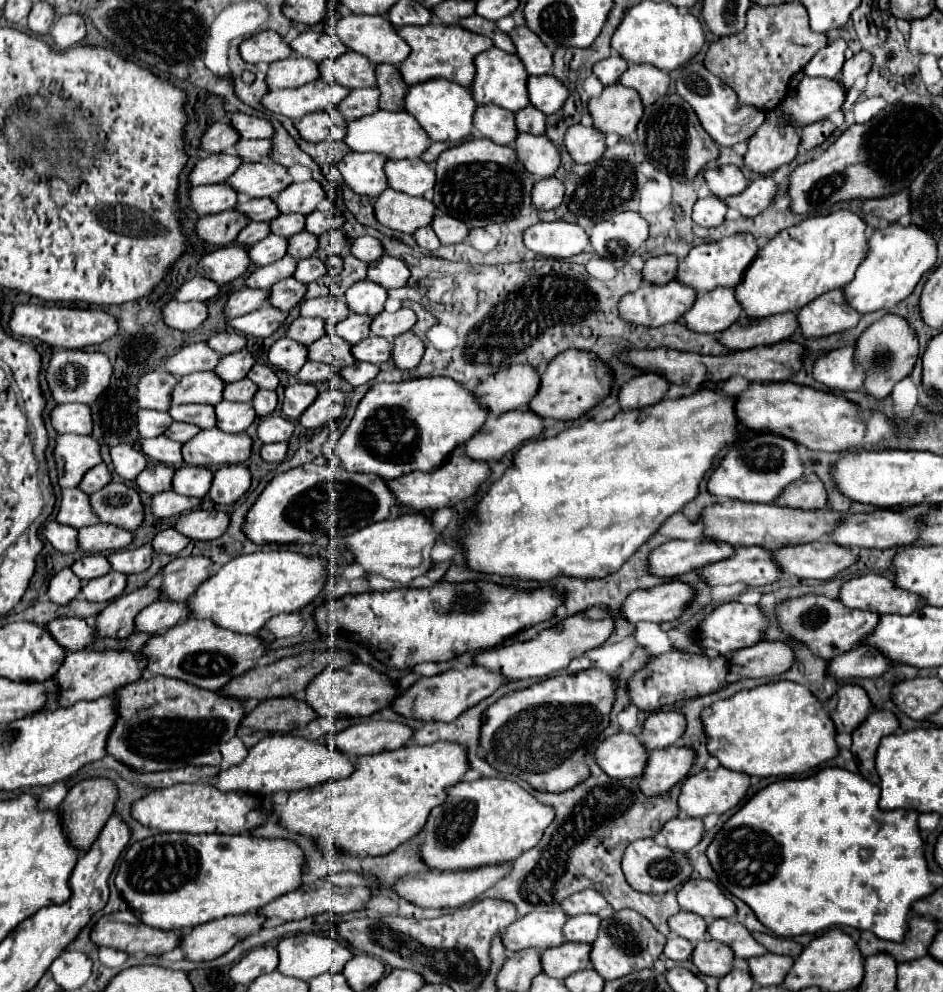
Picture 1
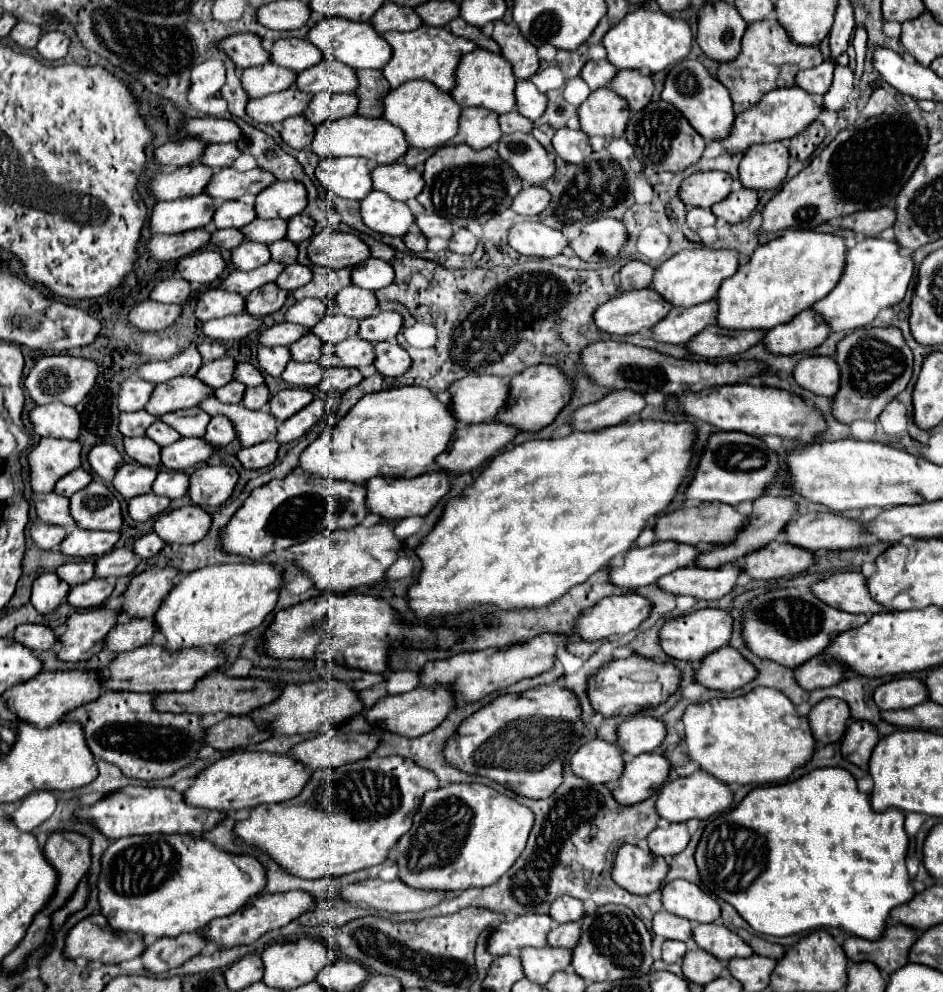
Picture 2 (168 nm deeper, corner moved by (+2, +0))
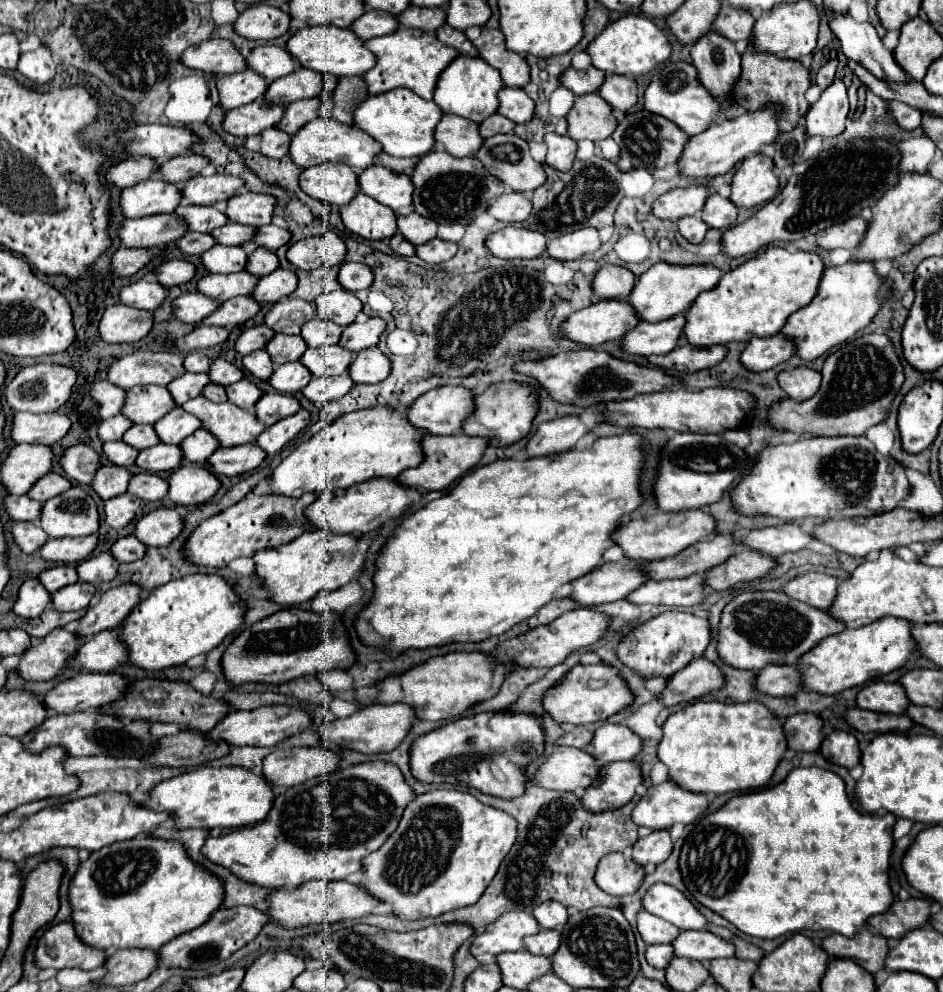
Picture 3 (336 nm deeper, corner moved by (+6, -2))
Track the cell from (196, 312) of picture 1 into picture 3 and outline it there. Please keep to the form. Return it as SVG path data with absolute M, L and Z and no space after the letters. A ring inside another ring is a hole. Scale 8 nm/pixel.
M126 304L108 306L100 320L100 336L104 342L120 344L120 342L138 342L154 326L154 316L148 310L128 308Z

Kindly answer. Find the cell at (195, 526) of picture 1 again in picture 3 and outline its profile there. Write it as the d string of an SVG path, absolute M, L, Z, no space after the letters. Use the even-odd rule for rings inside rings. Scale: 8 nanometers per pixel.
M170 508L144 514L136 524L136 538L146 546L168 546L184 528L184 518Z

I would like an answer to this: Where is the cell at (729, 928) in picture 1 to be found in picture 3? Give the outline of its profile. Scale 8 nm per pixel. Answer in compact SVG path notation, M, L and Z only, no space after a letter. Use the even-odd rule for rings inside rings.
M682 930L672 944L676 956L700 962L714 958L732 958L736 950L732 948L732 944L728 944L728 940L712 934L710 930Z

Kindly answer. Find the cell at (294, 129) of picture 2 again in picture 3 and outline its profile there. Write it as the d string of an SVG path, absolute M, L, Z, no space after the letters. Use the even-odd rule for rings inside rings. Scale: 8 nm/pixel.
M268 128L260 136L262 136L260 154L268 158L284 158L288 154L288 144L292 142L290 134L280 132L280 128Z

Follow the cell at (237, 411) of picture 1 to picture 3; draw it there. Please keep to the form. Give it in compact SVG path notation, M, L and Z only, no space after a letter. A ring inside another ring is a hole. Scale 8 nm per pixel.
M200 428L192 436L188 436L180 446L188 462L202 464L208 460L208 456L212 456L212 452L216 452L216 448L220 448L220 442L212 436L212 432L206 432L204 428Z

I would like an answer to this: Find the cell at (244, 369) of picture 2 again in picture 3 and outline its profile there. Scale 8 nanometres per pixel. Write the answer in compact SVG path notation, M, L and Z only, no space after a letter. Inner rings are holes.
M214 360L208 374L210 374L210 380L220 386L228 386L244 378L244 372L226 360Z

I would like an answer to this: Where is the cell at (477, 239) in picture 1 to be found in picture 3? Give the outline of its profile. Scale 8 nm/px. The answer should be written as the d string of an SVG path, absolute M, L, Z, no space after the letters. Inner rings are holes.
M434 238L434 240L430 240L428 244L416 246L418 258L422 258L424 262L430 262L430 264L446 262L446 260L450 260L456 252L458 252L458 244L446 242L446 240L440 240L440 238Z

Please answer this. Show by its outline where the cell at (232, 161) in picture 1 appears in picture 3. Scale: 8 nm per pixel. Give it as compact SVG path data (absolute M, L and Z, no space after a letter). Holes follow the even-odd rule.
M148 178L122 190L120 206L126 218L142 218L150 214L174 212L180 206L180 186L160 178Z

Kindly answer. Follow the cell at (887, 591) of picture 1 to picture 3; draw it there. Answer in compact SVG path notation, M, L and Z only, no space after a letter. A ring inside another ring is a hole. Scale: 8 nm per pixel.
M808 572L804 576L790 580L782 590L800 602L806 602L820 610L828 610L832 608L834 598L838 594L838 578L828 574Z

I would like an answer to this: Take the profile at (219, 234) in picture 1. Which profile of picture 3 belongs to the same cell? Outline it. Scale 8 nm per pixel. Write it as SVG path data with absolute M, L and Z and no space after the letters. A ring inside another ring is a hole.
M120 248L112 258L112 272L116 276L132 276L156 256L158 252L154 248Z

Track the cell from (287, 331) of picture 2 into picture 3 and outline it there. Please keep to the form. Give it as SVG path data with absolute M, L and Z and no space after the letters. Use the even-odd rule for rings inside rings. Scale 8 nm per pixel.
M254 326L254 328L248 328L240 334L240 338L236 340L236 352L240 352L242 356L254 352L254 350L260 350L260 348L266 348L268 340L272 340L274 332L272 328L268 326Z

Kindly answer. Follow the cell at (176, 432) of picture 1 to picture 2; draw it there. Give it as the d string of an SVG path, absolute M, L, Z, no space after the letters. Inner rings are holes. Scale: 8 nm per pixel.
M156 420L152 426L148 426L146 436L150 440L154 440L158 446L170 446L172 442L176 442L180 438L180 434L176 434L176 430L172 430L168 424Z

